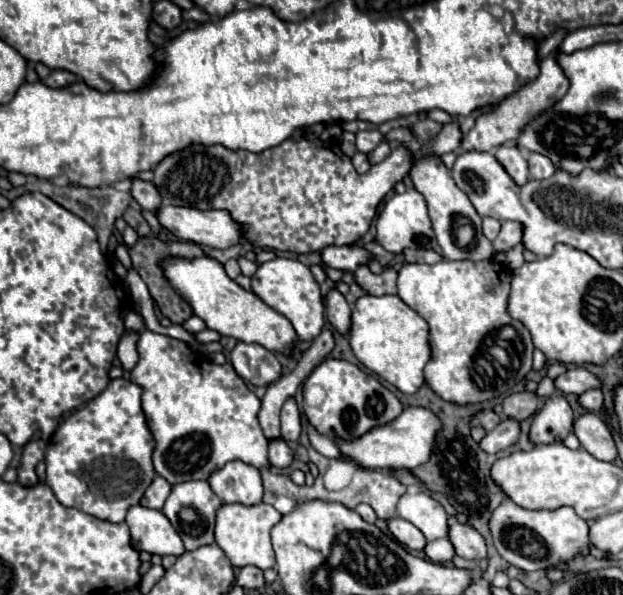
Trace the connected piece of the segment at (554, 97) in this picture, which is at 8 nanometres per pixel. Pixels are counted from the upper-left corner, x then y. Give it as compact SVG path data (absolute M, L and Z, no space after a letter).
M550 54L548 58L542 60L540 64L540 74L536 76L536 80L532 80L530 84L526 84L524 88L518 88L518 92L514 92L512 96L508 96L496 112L492 114L484 114L476 120L474 128L464 136L462 140L462 150L480 150L480 152L488 152L498 144L506 144L518 138L518 130L524 128L526 122L530 122L534 116L538 116L540 112L544 112L546 108L550 108L552 104L556 104L568 90L570 82L564 76L562 68L556 64L556 54Z

